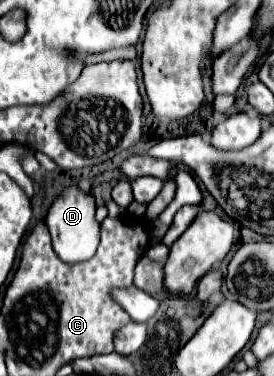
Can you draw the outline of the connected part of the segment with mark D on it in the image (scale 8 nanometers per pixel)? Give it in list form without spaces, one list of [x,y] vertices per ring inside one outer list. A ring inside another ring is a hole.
[[[76,186],[66,188],[50,206],[48,216],[46,216],[46,226],[50,230],[52,236],[52,246],[58,254],[60,260],[64,262],[82,262],[88,260],[96,248],[98,248],[98,240],[100,240],[100,226],[94,220],[94,198],[90,194],[80,192]]]

